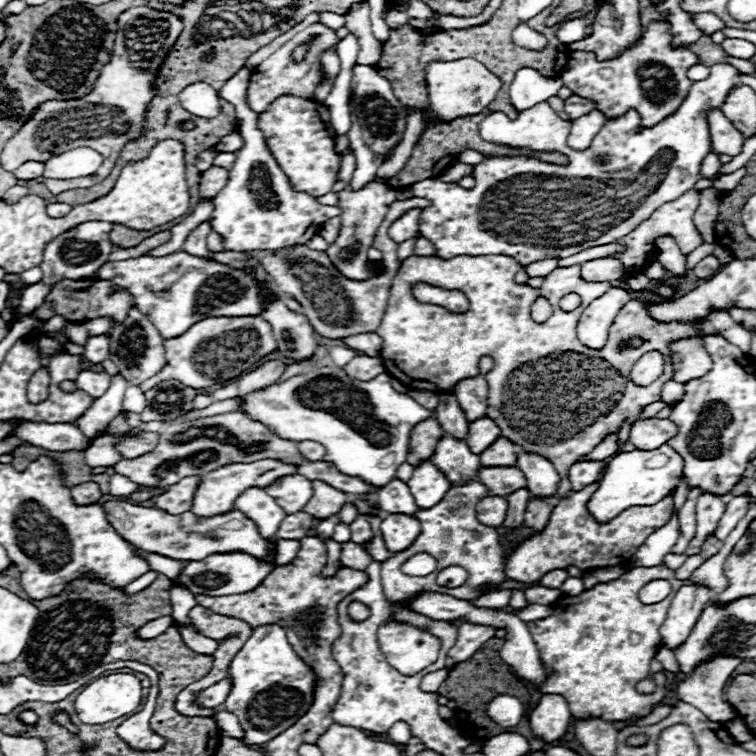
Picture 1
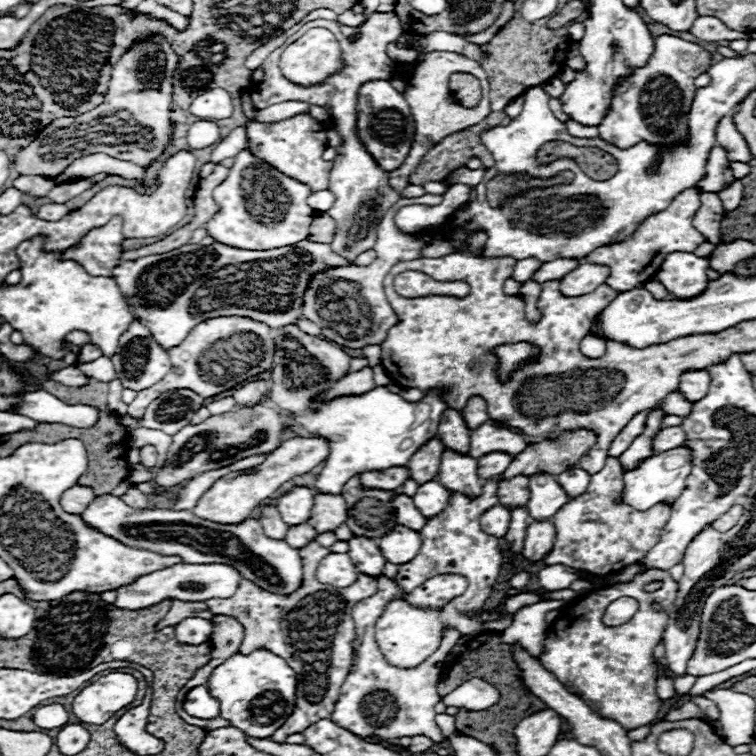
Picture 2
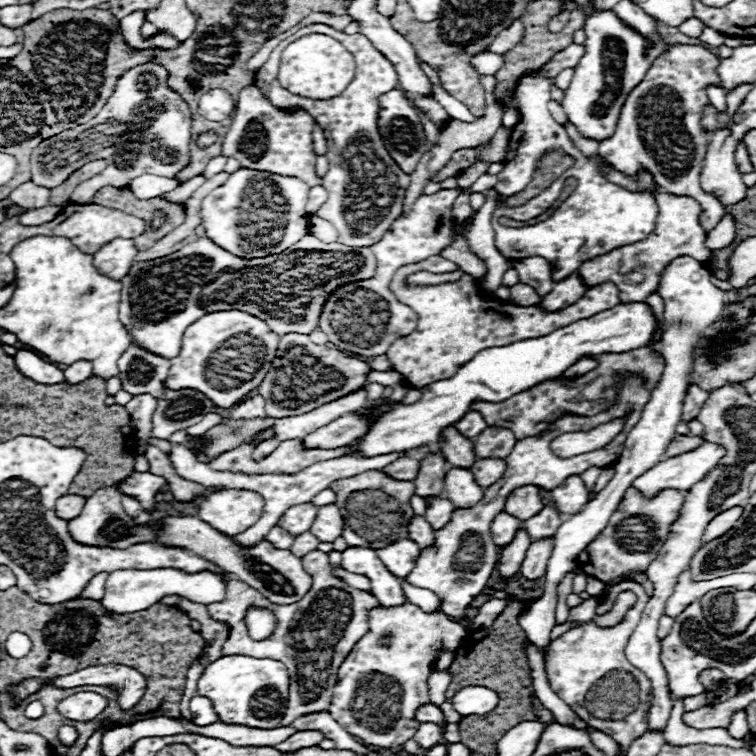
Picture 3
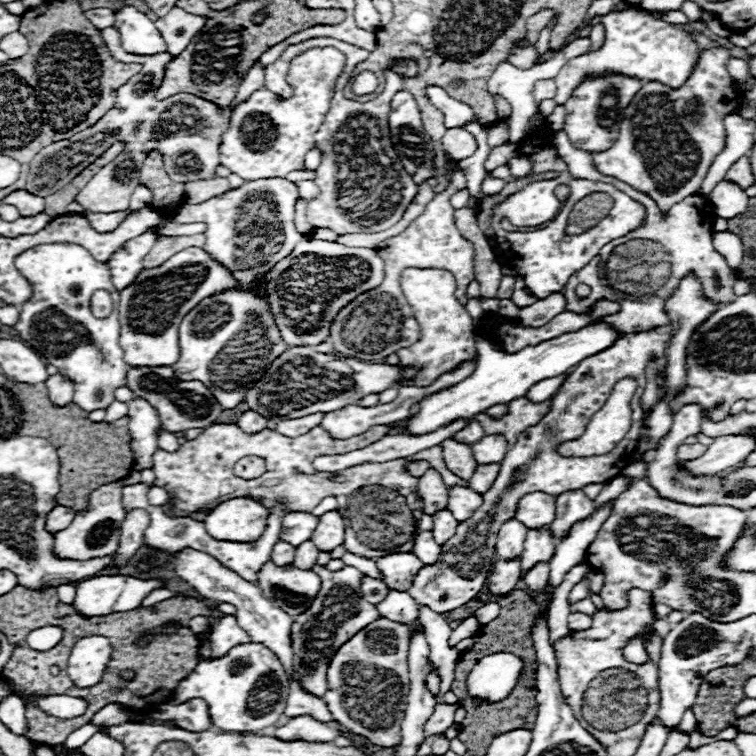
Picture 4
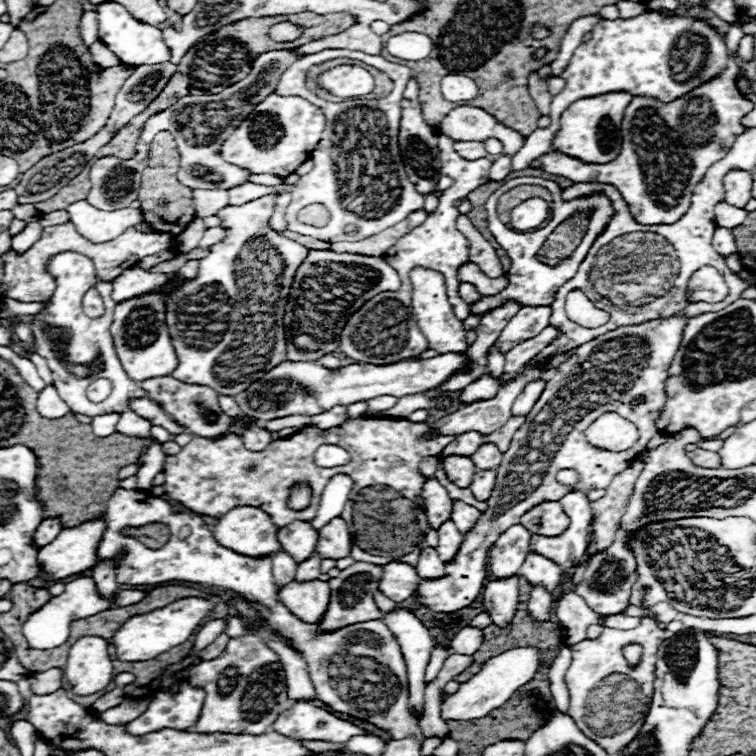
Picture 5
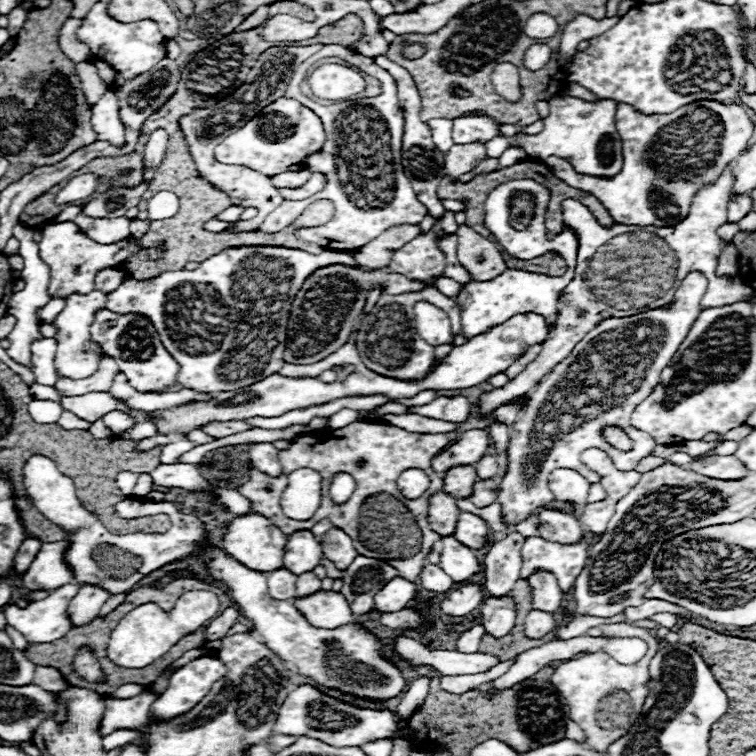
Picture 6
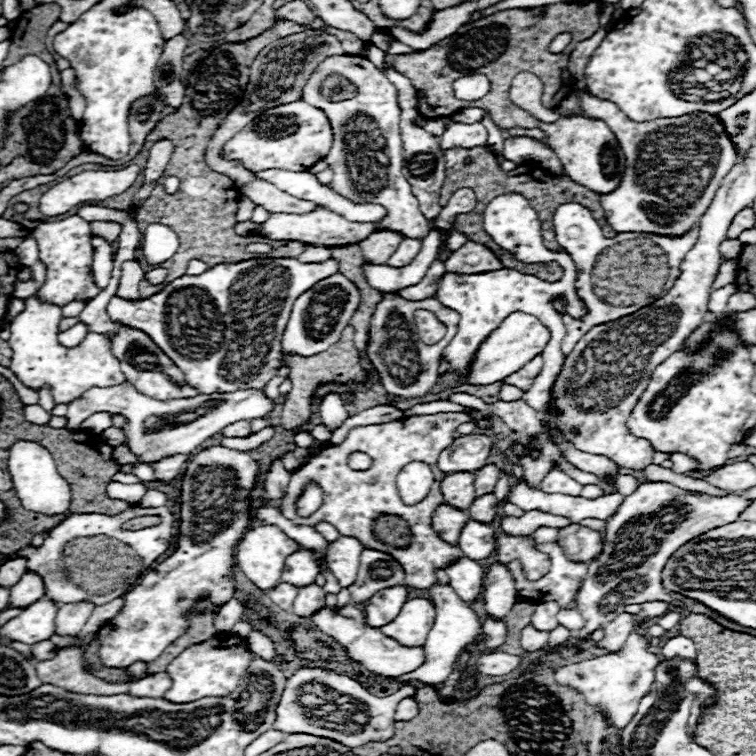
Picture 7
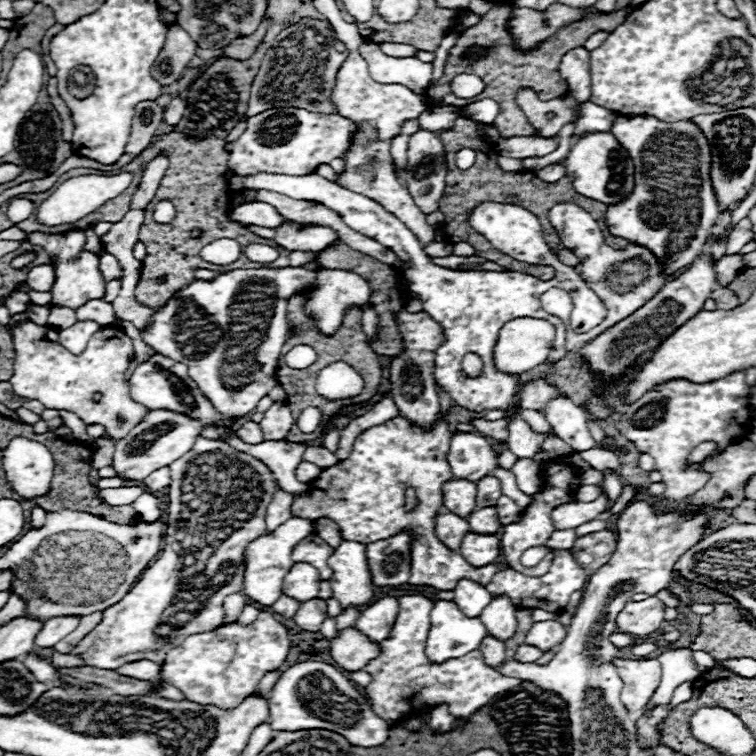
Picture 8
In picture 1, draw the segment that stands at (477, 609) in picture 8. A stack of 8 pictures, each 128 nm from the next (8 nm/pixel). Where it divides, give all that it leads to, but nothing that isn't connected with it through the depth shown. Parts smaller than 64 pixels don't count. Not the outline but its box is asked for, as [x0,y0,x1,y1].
[408,460,450,508]

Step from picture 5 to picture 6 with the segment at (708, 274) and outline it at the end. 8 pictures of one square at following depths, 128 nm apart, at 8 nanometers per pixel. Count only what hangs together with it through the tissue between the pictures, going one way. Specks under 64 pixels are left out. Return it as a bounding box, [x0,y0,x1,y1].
[440,272,708,616]

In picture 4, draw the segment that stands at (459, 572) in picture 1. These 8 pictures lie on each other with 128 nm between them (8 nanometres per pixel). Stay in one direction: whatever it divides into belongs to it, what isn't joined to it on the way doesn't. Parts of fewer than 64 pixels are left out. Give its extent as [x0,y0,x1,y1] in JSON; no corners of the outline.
[324,618,416,748]

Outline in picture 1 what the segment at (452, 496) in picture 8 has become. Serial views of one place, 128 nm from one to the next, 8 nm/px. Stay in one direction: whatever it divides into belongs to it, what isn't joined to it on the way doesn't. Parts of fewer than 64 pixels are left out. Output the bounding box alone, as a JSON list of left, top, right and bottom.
[434,392,468,440]

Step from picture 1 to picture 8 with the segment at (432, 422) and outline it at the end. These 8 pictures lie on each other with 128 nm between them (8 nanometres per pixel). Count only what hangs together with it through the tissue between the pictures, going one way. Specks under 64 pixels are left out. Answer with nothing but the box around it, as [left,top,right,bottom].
[436,512,470,550]

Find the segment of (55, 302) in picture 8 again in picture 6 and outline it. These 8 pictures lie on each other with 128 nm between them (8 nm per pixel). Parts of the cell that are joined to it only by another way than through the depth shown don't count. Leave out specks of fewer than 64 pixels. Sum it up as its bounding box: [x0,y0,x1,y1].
[39,222,142,298]

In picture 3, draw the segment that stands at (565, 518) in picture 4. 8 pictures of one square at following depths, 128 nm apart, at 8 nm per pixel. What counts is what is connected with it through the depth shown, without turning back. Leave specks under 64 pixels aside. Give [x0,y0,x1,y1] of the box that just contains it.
[550,476,588,514]

